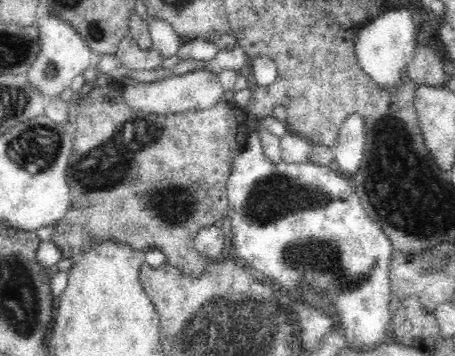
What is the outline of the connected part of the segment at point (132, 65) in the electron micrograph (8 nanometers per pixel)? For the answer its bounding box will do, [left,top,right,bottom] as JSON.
[114,36,164,73]

